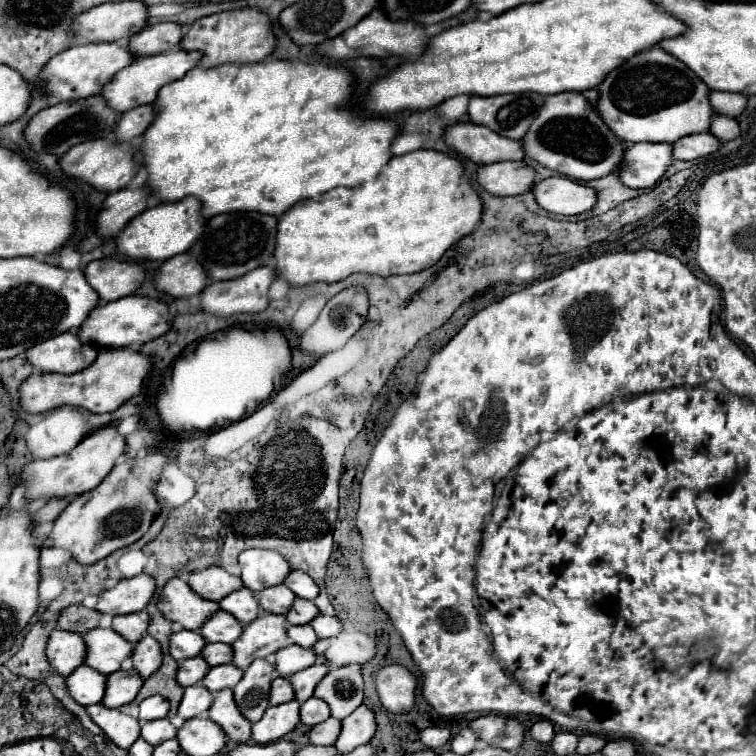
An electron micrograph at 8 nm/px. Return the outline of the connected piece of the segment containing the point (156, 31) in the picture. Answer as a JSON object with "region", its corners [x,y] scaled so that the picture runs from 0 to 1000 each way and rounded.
{"region":[[[206,30],[196,33],[169,54],[169,65],[177,75],[209,73],[228,67],[241,52],[241,36],[235,30]]]}

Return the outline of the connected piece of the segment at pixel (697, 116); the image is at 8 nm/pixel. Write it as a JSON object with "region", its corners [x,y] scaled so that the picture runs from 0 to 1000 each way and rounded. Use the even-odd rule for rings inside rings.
{"region":[[[873,62],[841,70],[828,86],[807,94],[788,118],[794,120],[791,152],[802,157],[802,165],[825,189],[892,189],[899,181],[929,176],[939,168],[937,115],[902,81]]]}

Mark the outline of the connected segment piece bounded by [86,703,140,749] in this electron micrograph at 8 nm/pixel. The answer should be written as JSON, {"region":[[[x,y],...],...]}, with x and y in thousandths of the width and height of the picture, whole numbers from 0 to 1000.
{"region":[[[135,930],[116,933],[122,954],[138,964],[143,978],[159,991],[172,991],[172,985],[185,975],[185,954],[161,938],[140,938]]]}

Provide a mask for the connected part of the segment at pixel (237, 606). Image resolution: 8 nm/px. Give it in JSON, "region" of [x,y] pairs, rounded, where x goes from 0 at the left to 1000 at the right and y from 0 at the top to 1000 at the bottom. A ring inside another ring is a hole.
{"region":[[[320,776],[315,782],[307,782],[304,787],[299,787],[291,795],[291,806],[302,808],[304,813],[310,813],[320,827],[328,827],[344,811],[344,800],[341,800],[339,787],[331,779],[325,779],[325,776]]]}

